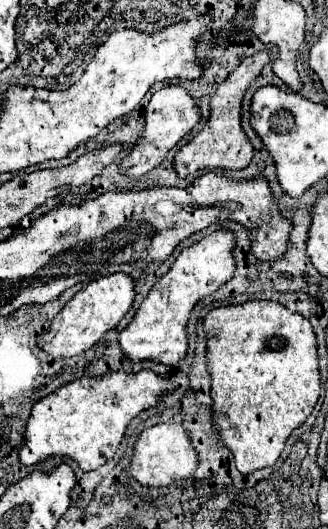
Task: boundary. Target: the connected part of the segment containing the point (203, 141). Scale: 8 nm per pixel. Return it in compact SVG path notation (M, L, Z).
M267 50L245 58L237 66L237 70L231 72L229 78L217 88L211 100L209 122L197 134L193 134L191 140L175 156L175 170L179 178L195 174L197 170L203 170L203 168L245 168L251 162L255 148L241 126L241 102L245 98L247 88L259 78L261 70L269 60L271 60L271 54Z

